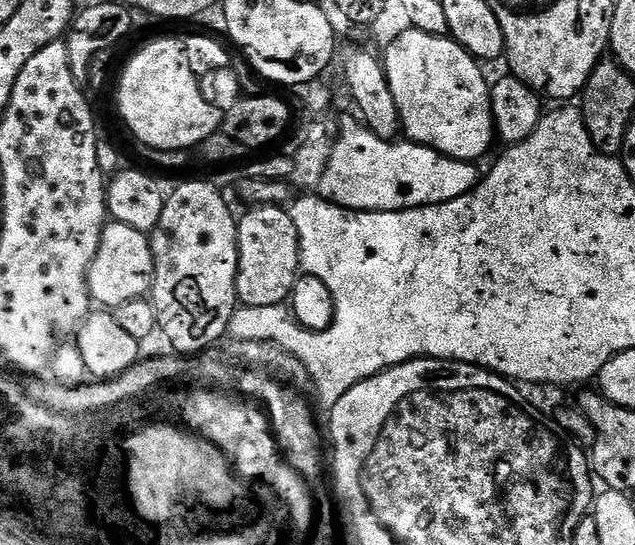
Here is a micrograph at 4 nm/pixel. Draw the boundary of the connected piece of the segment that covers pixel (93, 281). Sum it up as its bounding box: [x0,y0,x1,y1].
[87,224,155,310]

